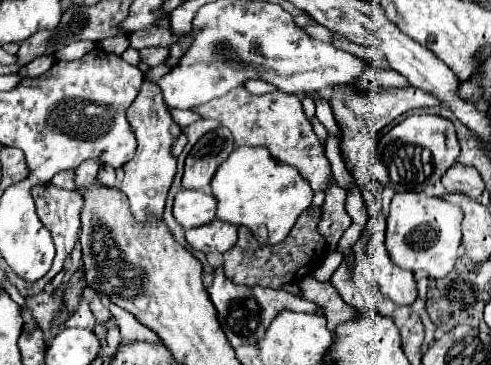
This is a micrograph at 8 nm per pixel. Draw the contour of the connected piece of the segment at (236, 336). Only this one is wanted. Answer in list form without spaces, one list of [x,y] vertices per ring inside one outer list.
[[[216,267],[212,271],[212,285],[206,289],[210,295],[210,301],[214,303],[216,311],[218,311],[218,321],[222,325],[222,331],[226,333],[226,339],[230,341],[230,345],[236,349],[242,343],[250,341],[252,345],[262,339],[266,327],[272,323],[272,319],[288,309],[288,311],[302,311],[302,313],[316,313],[316,315],[324,315],[322,307],[314,305],[312,301],[300,297],[300,295],[292,295],[284,289],[268,289],[268,287],[246,287],[246,285],[238,285],[232,283],[224,277],[222,267]]]

